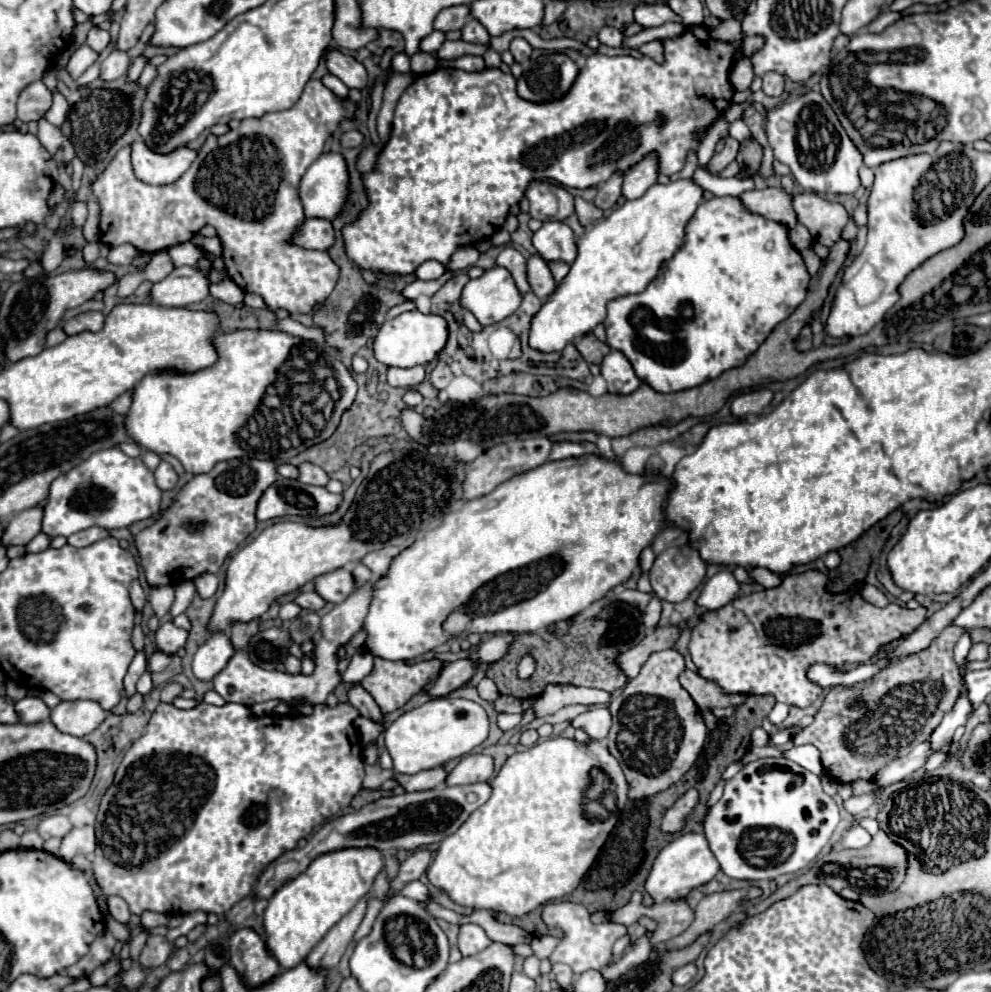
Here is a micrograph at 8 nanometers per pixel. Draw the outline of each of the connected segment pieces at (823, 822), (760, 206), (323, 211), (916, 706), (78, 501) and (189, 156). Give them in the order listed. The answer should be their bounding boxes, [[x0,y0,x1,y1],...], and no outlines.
[[704,758,840,880],[740,188,798,228],[300,152,348,220],[792,628,964,782],[42,448,162,538],[132,140,196,184]]

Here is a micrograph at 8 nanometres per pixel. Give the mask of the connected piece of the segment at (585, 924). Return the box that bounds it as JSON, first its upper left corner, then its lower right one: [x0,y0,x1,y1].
[542,902,622,974]

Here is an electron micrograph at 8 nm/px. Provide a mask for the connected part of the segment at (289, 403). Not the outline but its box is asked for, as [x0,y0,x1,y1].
[126,330,358,474]

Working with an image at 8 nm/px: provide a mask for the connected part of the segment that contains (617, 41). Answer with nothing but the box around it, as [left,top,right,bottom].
[598,26,624,48]

